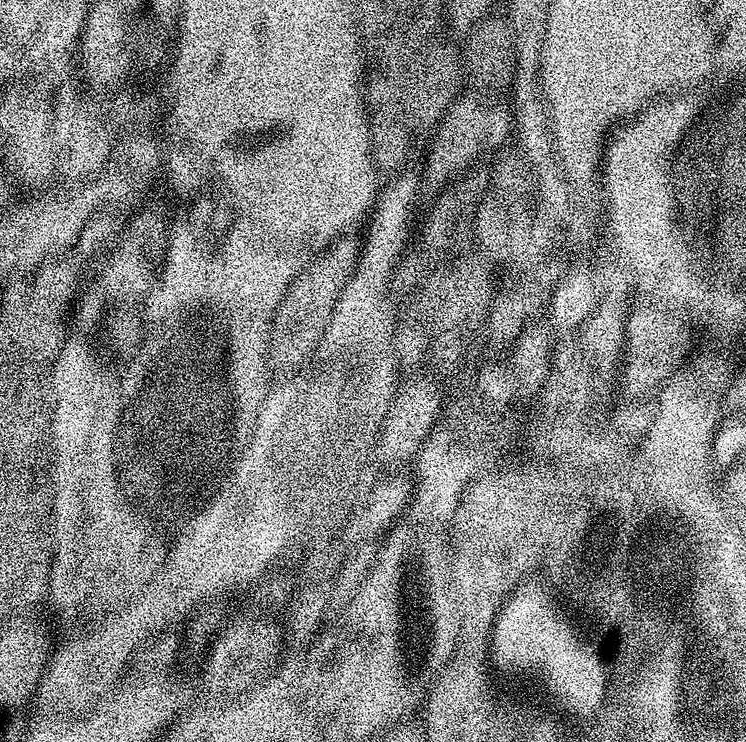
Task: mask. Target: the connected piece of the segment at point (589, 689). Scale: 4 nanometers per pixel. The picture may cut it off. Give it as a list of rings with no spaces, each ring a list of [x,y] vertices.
[[[536,582],[521,584],[496,615],[490,641],[491,663],[504,672],[521,672],[541,680],[549,694],[557,696],[576,715],[573,717],[591,717],[604,707],[610,687],[605,657],[600,657],[590,641],[580,640],[575,626],[552,601],[553,593],[543,583],[532,583]]]

